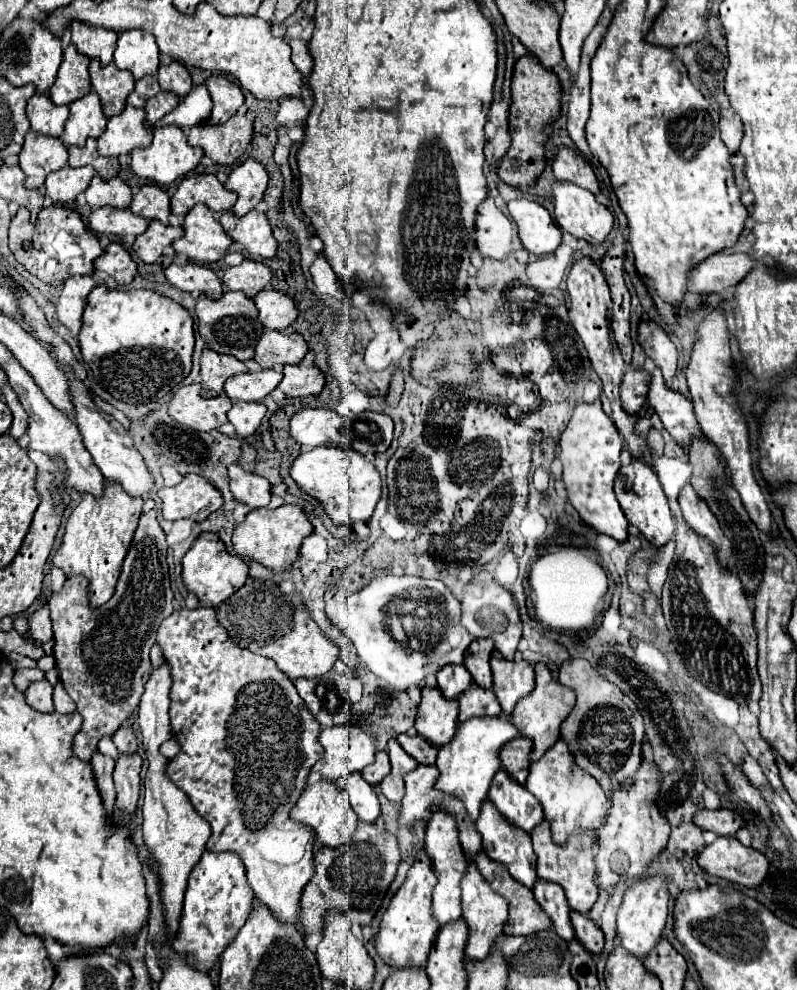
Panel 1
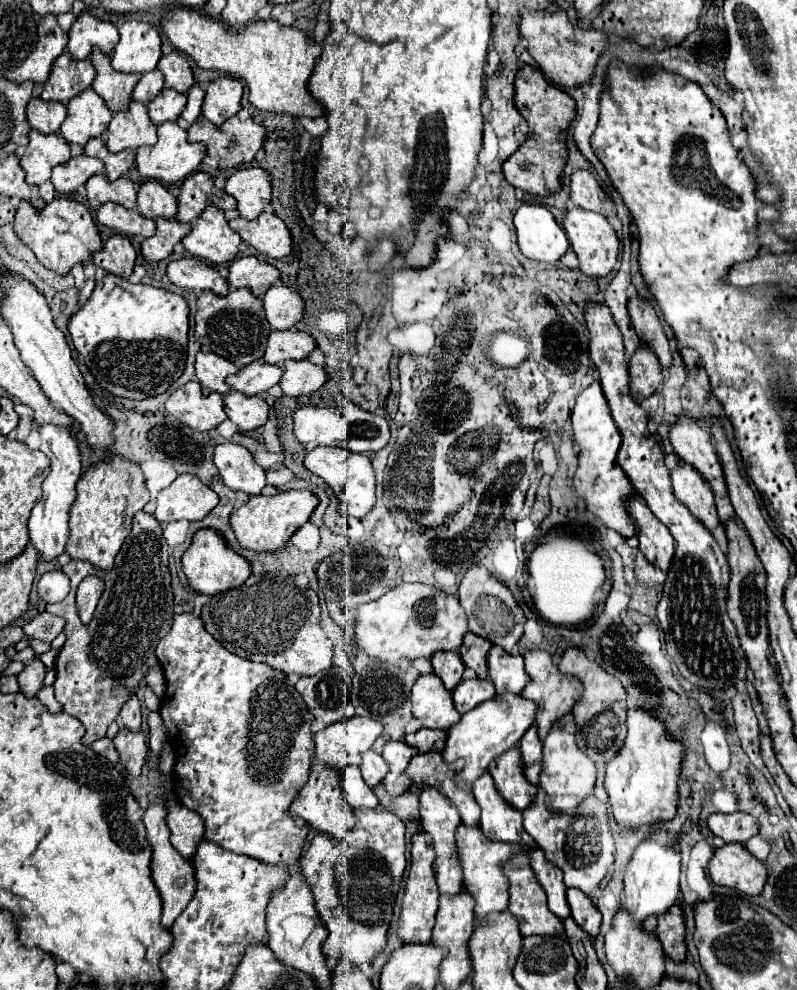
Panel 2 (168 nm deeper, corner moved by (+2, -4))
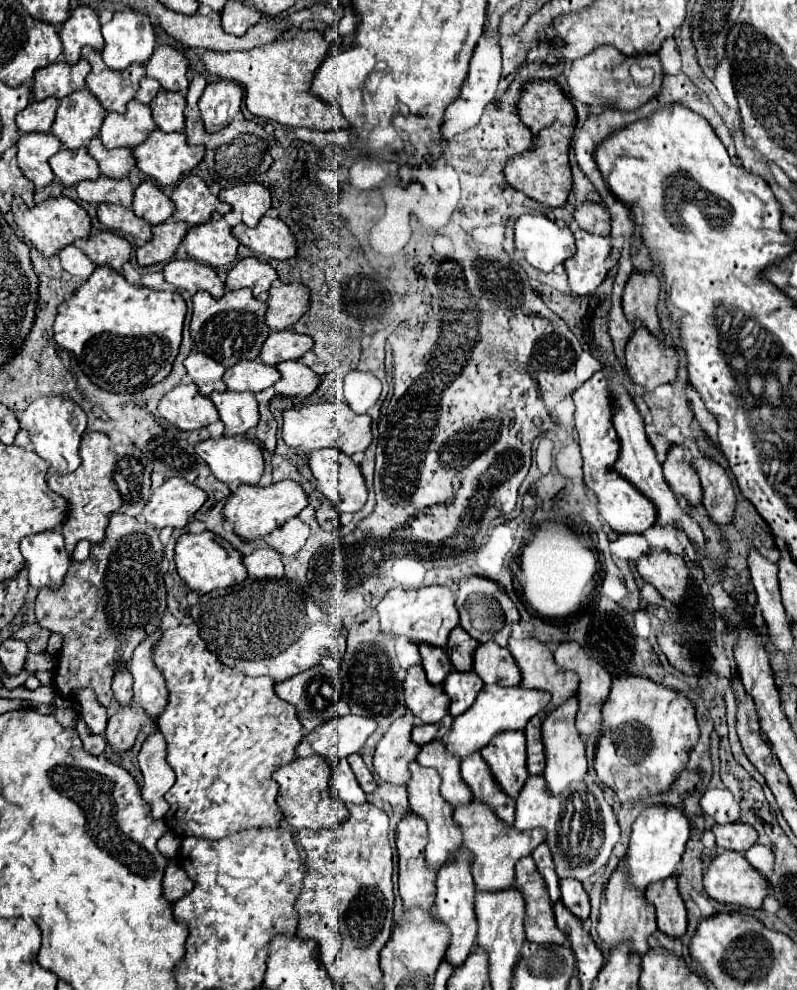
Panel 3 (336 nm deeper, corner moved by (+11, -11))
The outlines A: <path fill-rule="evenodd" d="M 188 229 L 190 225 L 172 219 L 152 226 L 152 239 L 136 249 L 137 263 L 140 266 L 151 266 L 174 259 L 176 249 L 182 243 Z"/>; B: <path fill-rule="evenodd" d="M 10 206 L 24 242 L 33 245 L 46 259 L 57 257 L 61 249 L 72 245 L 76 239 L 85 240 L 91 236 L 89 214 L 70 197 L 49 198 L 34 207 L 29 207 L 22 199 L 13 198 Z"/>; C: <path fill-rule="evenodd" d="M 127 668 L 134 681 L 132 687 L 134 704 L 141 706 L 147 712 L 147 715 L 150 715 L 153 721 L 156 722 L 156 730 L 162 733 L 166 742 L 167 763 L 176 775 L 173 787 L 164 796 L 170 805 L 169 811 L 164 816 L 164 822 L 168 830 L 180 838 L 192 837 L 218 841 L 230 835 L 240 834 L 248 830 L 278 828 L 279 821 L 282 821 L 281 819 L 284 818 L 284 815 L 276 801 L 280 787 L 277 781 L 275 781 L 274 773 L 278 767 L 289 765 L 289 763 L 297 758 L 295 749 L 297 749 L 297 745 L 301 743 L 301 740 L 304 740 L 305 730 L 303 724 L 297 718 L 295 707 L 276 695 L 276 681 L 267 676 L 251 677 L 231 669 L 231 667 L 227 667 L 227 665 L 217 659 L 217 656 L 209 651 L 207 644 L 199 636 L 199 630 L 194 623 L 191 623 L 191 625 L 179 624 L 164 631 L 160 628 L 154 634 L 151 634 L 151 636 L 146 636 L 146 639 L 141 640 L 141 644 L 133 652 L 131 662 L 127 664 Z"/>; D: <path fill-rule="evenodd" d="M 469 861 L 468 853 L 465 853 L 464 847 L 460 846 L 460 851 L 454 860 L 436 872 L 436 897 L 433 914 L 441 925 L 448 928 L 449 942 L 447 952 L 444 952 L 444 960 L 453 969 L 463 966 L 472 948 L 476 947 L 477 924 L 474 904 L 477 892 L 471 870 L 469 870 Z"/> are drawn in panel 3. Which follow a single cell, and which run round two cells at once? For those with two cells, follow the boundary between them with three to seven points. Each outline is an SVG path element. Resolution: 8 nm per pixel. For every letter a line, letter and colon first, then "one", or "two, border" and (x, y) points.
A: one
B: one
C: two, border (162, 630), (151, 647), (152, 661), (162, 674), (167, 690), (167, 700), (156, 721)
D: one

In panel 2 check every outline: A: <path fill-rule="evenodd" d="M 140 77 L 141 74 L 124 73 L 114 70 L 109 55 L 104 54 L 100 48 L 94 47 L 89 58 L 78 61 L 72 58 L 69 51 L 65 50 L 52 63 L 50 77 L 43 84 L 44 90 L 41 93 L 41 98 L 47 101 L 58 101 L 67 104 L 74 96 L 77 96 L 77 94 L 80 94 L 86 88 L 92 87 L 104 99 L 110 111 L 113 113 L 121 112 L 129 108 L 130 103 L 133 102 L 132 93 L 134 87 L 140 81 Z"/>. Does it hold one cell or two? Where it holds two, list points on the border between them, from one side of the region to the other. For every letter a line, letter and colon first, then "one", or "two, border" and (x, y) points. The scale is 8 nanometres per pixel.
A: two, border (89, 56), (95, 70), (91, 86)

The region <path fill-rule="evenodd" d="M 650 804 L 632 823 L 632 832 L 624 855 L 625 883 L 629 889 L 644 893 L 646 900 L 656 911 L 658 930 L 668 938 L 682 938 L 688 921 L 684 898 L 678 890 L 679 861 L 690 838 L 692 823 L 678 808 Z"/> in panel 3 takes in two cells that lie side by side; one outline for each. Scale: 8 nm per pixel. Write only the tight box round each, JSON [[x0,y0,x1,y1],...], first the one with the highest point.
[[624,804,692,893],[644,873,688,938]]

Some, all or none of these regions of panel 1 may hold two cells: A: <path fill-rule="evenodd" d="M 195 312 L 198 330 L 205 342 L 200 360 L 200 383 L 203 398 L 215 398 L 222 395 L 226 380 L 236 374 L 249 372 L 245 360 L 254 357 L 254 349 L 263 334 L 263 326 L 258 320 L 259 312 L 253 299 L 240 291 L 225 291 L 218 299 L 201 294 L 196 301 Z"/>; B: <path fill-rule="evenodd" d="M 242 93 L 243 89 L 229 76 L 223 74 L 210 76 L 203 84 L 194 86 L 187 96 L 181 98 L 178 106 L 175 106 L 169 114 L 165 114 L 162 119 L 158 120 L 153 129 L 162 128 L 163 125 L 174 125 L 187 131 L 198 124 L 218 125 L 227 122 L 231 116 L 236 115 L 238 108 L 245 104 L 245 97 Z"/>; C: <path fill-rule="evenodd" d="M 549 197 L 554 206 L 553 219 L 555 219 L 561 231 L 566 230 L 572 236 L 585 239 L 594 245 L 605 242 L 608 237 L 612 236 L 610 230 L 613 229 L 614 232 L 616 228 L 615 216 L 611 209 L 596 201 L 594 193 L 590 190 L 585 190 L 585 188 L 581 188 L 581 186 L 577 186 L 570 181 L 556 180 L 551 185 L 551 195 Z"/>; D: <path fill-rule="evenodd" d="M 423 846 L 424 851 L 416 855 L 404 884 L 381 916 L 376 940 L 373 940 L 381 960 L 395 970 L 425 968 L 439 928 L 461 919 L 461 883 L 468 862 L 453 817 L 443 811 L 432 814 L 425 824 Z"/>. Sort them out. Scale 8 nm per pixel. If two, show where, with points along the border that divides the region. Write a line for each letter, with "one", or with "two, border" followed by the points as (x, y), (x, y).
A: two, border (205, 349), (213, 349), (219, 353), (232, 355), (243, 363)
B: two, border (204, 83), (212, 102), (208, 118), (209, 122)
C: one
D: two, border (424, 850), (436, 878), (431, 895), (430, 912), (439, 927)

